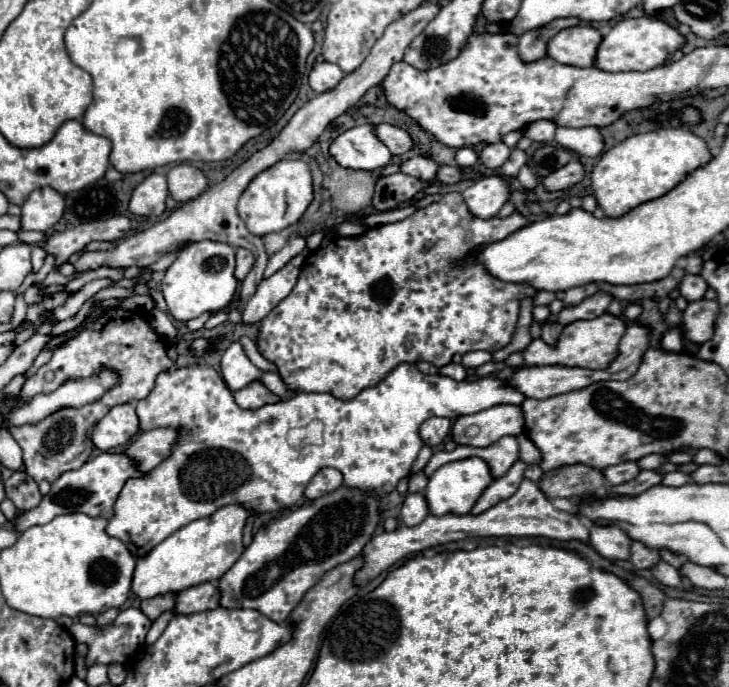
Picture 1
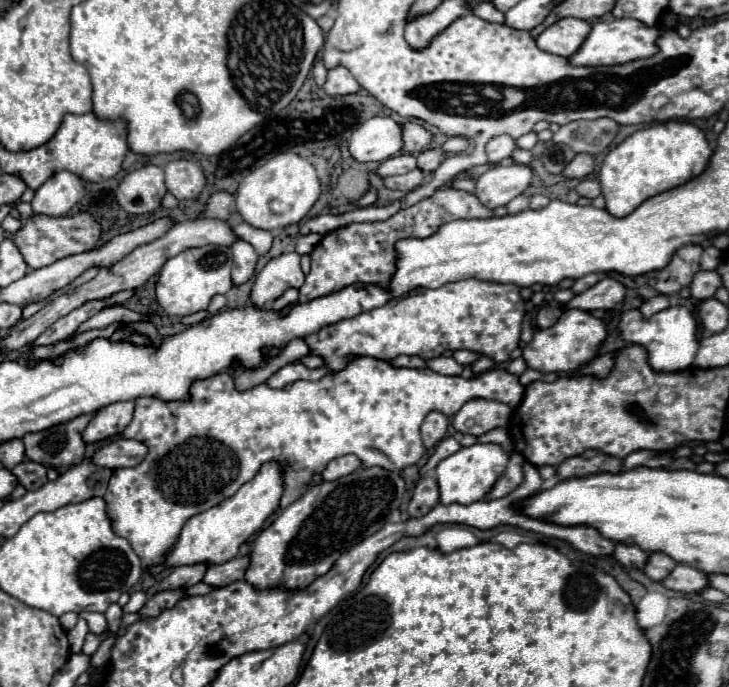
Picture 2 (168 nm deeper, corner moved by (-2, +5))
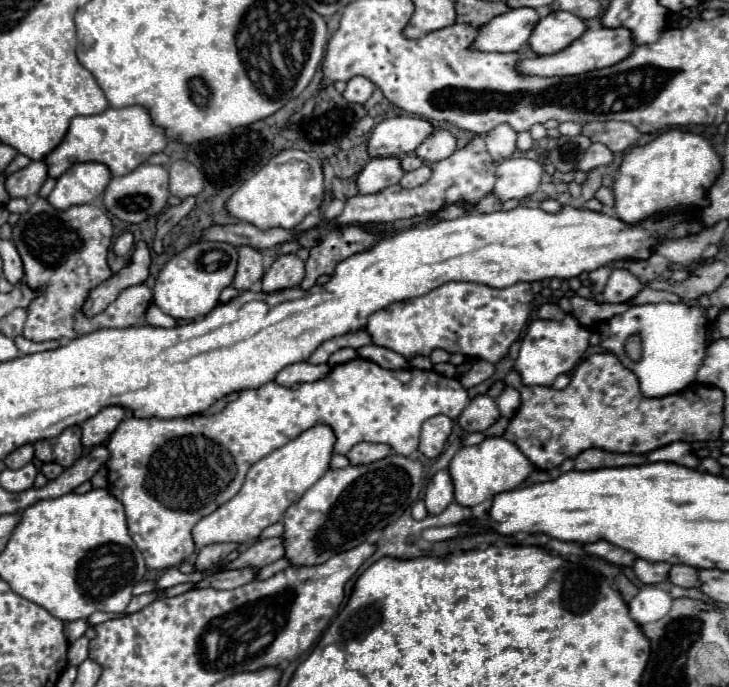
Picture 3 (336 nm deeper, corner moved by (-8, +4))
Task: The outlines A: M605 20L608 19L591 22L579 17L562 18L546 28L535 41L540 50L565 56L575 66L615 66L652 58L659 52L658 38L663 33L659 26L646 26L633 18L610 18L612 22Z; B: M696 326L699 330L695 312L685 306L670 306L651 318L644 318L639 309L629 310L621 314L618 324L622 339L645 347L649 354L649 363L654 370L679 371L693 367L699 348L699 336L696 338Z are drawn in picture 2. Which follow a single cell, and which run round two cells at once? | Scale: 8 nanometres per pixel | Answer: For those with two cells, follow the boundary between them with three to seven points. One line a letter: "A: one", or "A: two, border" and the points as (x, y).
A: two, border (592, 22), (585, 40), (568, 58)
B: one

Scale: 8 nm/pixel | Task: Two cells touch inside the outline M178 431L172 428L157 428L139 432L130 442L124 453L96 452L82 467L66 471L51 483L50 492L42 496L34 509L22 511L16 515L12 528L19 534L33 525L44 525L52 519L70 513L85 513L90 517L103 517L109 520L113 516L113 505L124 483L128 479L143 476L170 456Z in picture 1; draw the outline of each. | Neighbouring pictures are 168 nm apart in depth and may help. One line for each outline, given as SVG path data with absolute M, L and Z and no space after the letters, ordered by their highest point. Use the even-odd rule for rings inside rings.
M157 428L139 432L124 451L142 474L154 469L160 462L170 456L178 431L172 428Z
M96 452L82 467L66 471L51 483L50 492L42 496L34 509L22 511L16 515L12 528L19 534L33 525L44 525L52 519L70 513L85 513L90 517L103 517L109 520L113 516L113 505L124 483L128 479L143 476L136 464L124 453Z

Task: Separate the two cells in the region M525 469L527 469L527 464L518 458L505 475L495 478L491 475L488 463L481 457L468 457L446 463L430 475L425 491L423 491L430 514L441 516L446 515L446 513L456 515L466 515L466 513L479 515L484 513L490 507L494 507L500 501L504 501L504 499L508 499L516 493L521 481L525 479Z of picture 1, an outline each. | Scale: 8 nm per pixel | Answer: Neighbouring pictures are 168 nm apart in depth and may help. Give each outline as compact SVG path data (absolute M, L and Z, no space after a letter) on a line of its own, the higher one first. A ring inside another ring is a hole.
M468 457L442 465L430 475L425 493L431 515L441 516L446 513L466 515L470 513L480 495L494 482L488 463L481 457Z
M518 458L505 475L495 478L494 482L486 488L478 501L476 501L476 504L474 504L474 507L472 507L470 513L479 515L490 509L490 507L494 507L500 501L512 497L516 493L521 481L525 479L525 469L527 469L527 464Z

